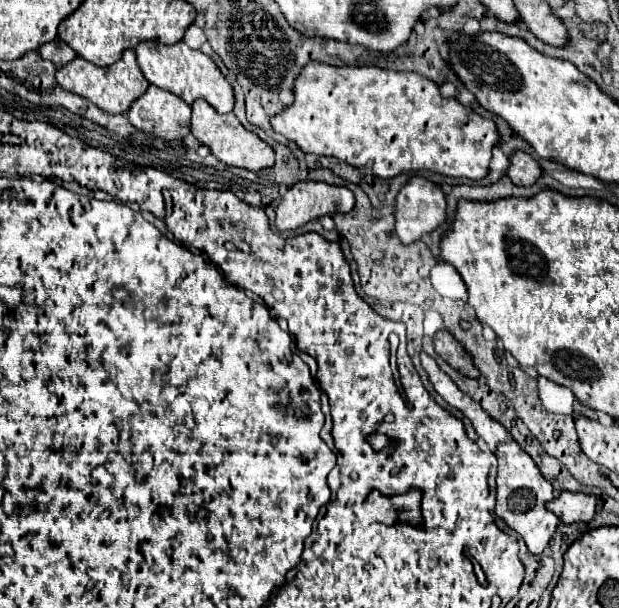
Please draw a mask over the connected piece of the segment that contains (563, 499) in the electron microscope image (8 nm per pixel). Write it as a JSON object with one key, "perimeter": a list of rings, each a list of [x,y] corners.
{"perimeter":[[[561,491],[555,499],[547,503],[547,509],[555,513],[563,523],[577,523],[577,521],[591,521],[595,515],[595,505],[597,505],[595,495]]]}

